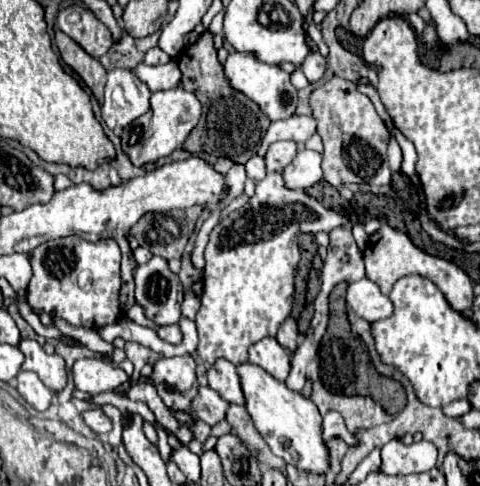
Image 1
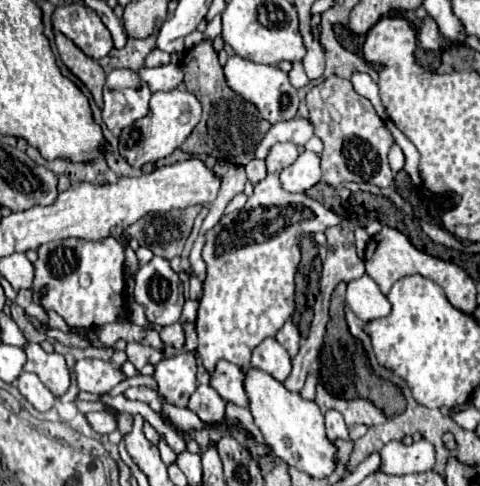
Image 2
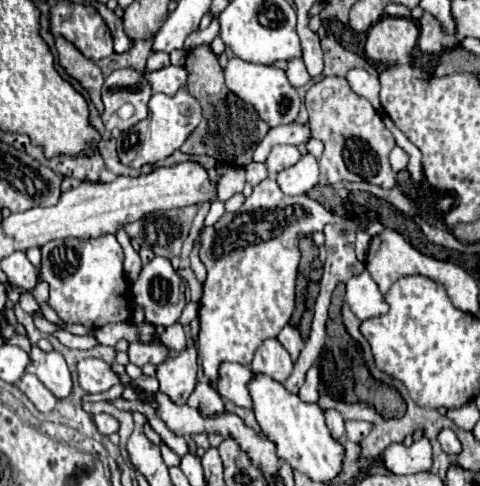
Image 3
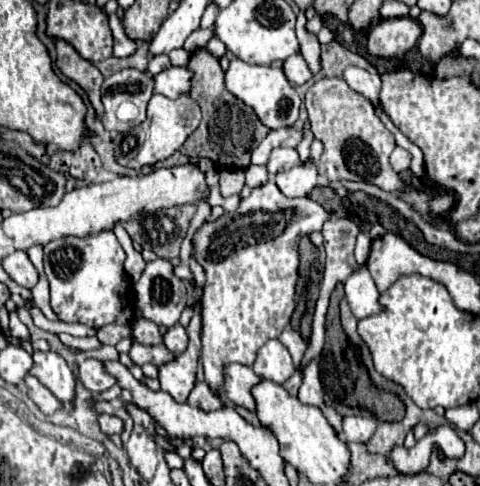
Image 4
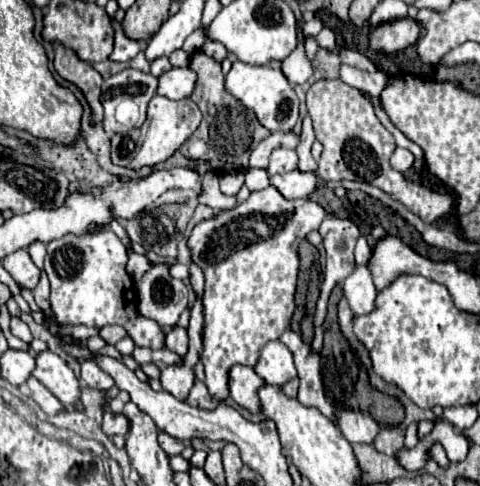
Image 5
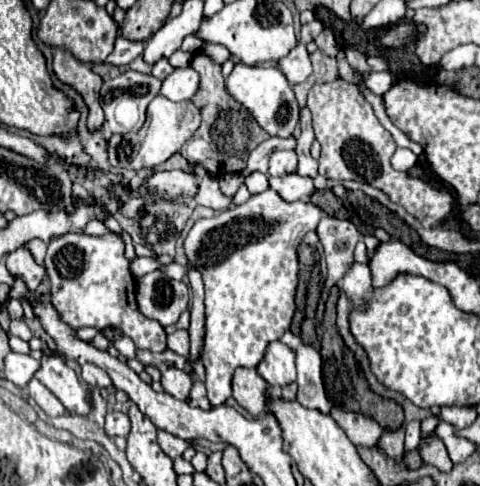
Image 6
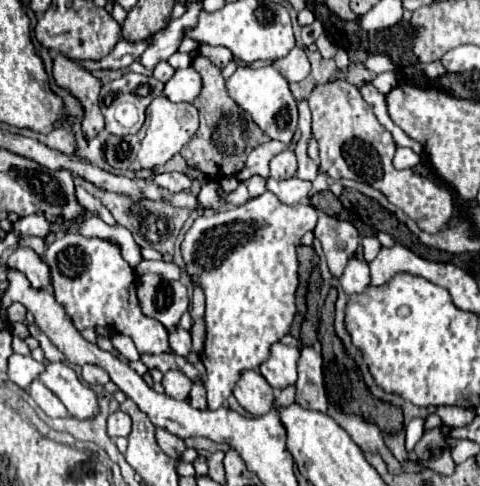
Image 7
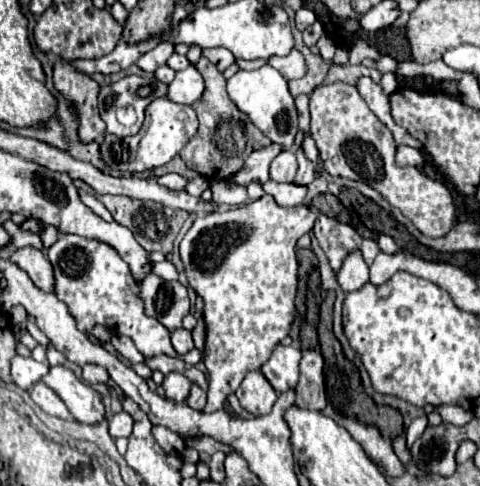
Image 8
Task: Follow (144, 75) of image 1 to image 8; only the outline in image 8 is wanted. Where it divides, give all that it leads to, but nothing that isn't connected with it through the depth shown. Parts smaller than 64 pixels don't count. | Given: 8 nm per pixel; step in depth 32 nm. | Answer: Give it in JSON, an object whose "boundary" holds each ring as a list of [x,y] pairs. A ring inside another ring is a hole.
{"boundary":[[[188,66],[186,70],[176,72],[174,82],[168,86],[168,98],[178,104],[194,104],[204,94],[204,78],[194,68]]]}

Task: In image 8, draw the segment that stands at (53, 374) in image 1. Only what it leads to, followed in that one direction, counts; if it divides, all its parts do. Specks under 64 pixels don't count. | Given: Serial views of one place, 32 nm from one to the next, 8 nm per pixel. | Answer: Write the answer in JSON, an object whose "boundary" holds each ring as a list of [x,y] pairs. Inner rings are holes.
{"boundary":[[[54,366],[50,368],[48,376],[42,380],[48,384],[68,406],[70,414],[82,422],[82,424],[100,424],[104,420],[104,404],[100,394],[88,386],[82,384],[68,368]]]}

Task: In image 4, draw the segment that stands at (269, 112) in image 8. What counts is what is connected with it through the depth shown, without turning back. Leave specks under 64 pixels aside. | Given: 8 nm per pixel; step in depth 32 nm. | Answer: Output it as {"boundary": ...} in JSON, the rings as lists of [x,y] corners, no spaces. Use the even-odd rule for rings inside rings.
{"boundary":[[[236,58],[230,62],[230,68],[226,72],[226,88],[238,100],[242,100],[246,106],[250,106],[256,112],[256,116],[260,118],[260,122],[270,130],[294,126],[294,122],[298,120],[300,98],[280,68],[250,66],[250,64]]]}

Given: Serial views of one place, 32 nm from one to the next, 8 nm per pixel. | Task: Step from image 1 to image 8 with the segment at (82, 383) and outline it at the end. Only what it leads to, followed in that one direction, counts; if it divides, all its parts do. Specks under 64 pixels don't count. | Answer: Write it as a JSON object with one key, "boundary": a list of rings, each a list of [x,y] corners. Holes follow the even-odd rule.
{"boundary":[[[86,364],[86,366],[82,366],[82,370],[84,370],[84,380],[88,384],[106,384],[110,380],[106,368],[102,368],[98,364]]]}

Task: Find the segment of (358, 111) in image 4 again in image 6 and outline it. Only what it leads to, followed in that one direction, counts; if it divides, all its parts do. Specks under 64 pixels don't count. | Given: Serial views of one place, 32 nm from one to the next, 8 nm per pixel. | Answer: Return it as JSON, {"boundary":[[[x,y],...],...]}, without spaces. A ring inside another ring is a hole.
{"boundary":[[[338,78],[324,84],[314,84],[308,94],[308,108],[312,112],[314,136],[320,142],[320,174],[330,180],[364,180],[388,194],[388,198],[400,204],[412,214],[424,228],[440,228],[446,216],[452,212],[452,196],[448,190],[440,190],[426,180],[412,178],[408,172],[396,172],[390,166],[394,154],[392,134],[376,120],[372,106],[364,100],[358,86]]]}

